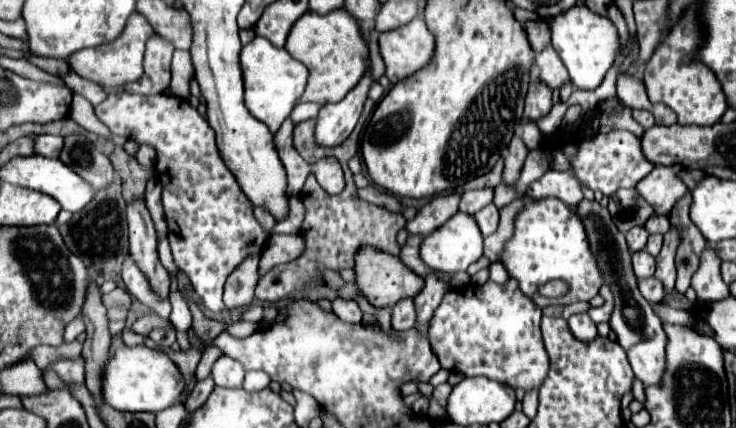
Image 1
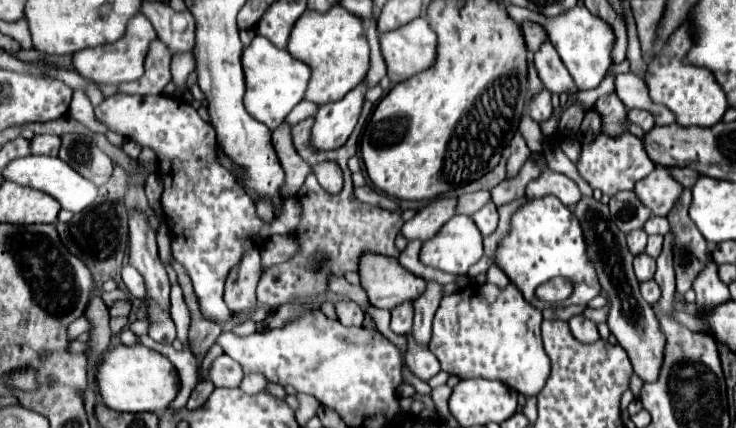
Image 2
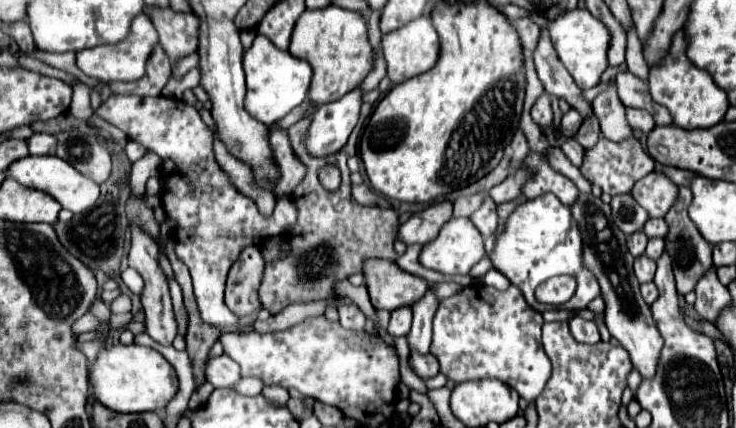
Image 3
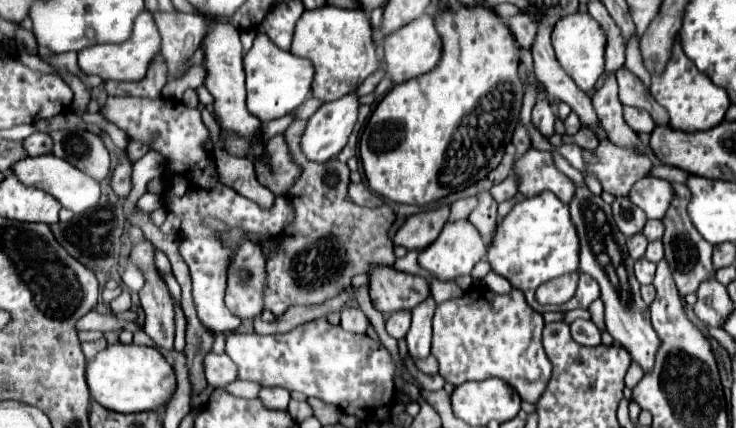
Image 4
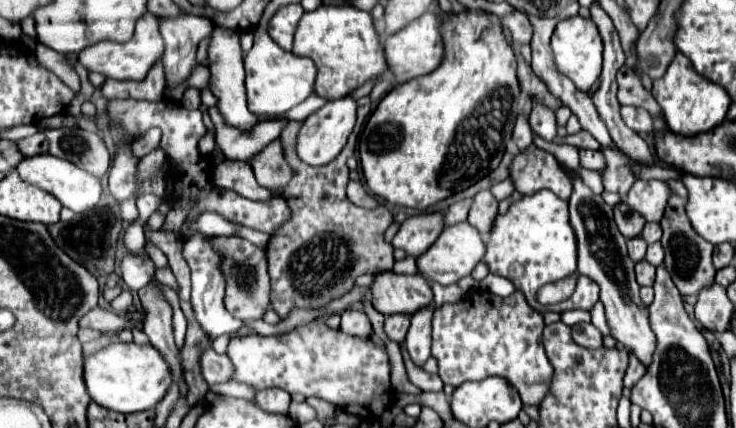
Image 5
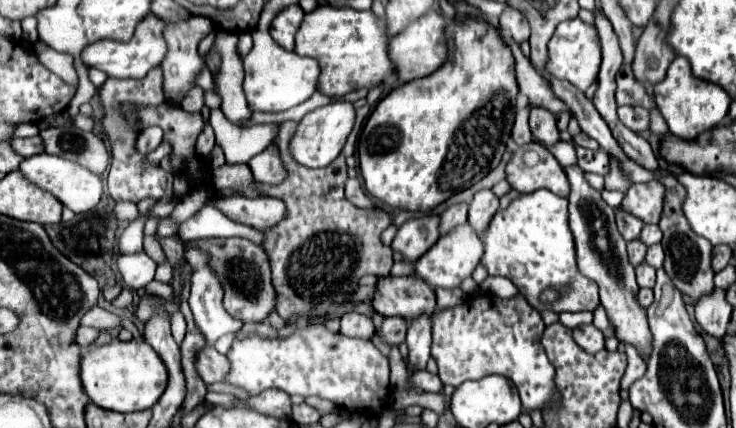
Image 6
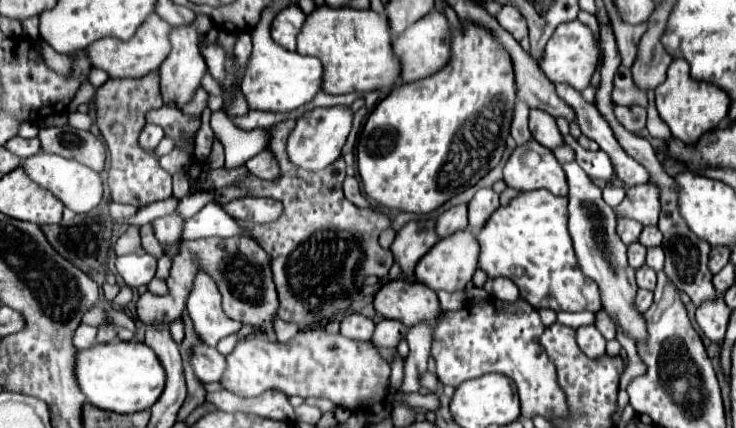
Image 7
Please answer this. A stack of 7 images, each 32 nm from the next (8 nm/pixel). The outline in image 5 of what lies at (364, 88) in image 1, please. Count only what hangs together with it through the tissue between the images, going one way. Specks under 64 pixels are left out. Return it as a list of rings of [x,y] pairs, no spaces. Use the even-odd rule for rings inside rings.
[[[340,98],[340,100],[326,102],[320,110],[310,114],[302,122],[302,128],[296,138],[298,158],[308,166],[326,166],[342,152],[342,148],[354,128],[354,122],[356,122],[356,102],[352,98]]]

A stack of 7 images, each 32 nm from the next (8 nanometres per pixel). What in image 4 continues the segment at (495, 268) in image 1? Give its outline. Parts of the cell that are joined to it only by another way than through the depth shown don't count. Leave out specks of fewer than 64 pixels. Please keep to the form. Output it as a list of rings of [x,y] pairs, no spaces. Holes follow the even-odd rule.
[[[488,272],[488,276],[484,278],[484,280],[480,280],[480,284],[484,286],[484,288],[492,288],[494,292],[498,292],[498,294],[506,294],[506,292],[512,292],[512,284],[504,278],[504,276],[500,276],[500,274],[496,274],[496,272]]]

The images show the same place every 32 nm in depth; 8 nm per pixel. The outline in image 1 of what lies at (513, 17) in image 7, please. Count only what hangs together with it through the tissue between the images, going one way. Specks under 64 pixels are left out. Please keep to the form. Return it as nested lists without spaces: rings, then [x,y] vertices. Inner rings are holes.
[[[526,22],[526,36],[532,46],[532,52],[540,52],[544,46],[550,44],[550,30],[546,22]]]

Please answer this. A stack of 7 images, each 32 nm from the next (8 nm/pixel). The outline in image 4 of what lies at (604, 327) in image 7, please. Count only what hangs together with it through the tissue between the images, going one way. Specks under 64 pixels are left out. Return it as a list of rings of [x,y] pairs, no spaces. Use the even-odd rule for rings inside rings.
[[[598,298],[588,310],[590,310],[590,314],[592,314],[592,322],[598,326],[598,330],[606,332],[606,326],[604,326],[604,306],[602,306],[600,298]]]

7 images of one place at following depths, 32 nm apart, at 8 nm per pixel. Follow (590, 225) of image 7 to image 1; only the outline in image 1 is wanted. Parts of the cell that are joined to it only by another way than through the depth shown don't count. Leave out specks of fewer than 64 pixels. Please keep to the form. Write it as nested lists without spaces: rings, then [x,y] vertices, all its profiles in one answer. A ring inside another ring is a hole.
[[[582,200],[576,208],[576,214],[584,224],[590,250],[600,266],[602,280],[612,290],[612,296],[614,296],[614,310],[608,324],[616,332],[618,344],[626,350],[636,378],[640,378],[644,386],[656,384],[660,382],[664,364],[666,364],[666,354],[664,354],[666,334],[662,330],[660,318],[652,310],[652,304],[646,302],[638,290],[638,280],[632,270],[632,254],[626,246],[626,238],[622,232],[616,230],[616,224],[612,222],[610,212],[596,200]]]

